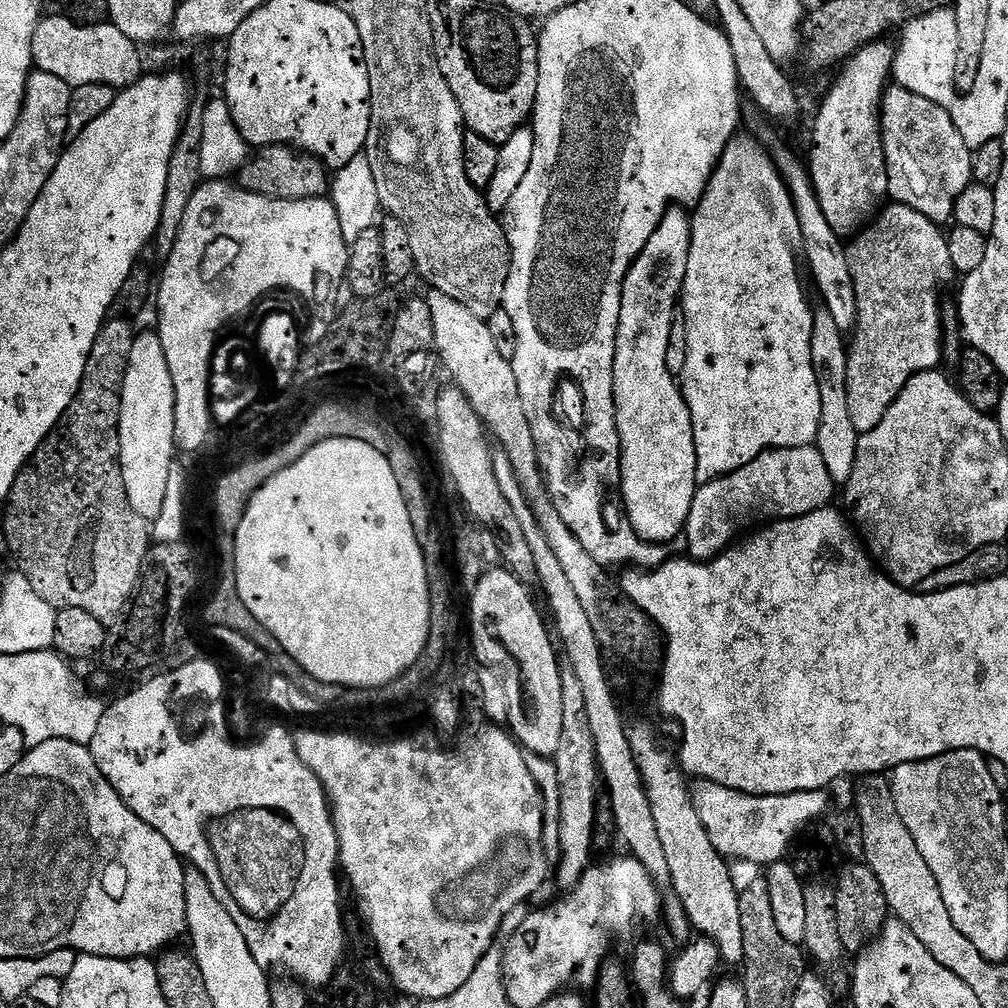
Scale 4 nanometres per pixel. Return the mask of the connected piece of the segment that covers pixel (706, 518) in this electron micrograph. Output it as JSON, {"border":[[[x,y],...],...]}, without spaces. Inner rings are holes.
{"border":[[[815,446],[771,448],[754,458],[750,466],[697,487],[688,525],[683,530],[683,535],[688,536],[687,555],[701,562],[714,560],[721,552],[733,547],[735,540],[732,539],[739,532],[747,533],[778,520],[793,520],[827,508],[833,503],[835,492],[837,495],[836,480]]]}

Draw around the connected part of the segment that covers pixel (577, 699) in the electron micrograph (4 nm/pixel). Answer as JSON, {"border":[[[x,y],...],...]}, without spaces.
{"border":[[[571,670],[564,672],[562,698],[562,736],[554,757],[560,786],[560,800],[556,804],[560,860],[557,870],[556,867],[554,870],[554,880],[557,880],[564,890],[571,890],[587,872],[591,863],[590,848],[594,846],[596,806],[600,800],[598,794],[600,773],[595,740],[585,708],[584,691],[582,684]]]}

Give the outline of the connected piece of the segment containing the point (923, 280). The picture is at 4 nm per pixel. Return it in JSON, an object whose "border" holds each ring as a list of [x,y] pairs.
{"border":[[[889,203],[846,251],[858,298],[856,341],[851,341],[846,370],[848,409],[854,430],[863,434],[886,418],[886,410],[914,374],[941,367],[944,325],[940,291],[954,279],[954,273],[941,225],[905,204]]]}

